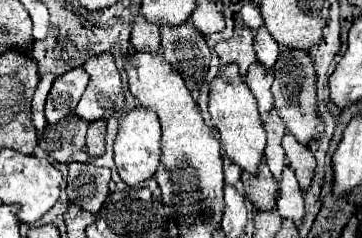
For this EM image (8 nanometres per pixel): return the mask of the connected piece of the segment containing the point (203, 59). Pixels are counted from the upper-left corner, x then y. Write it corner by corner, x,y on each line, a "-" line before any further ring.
191,20
183,22
183,26
161,26
161,48
163,58
183,76
187,88
197,94
211,60
205,36
195,30

